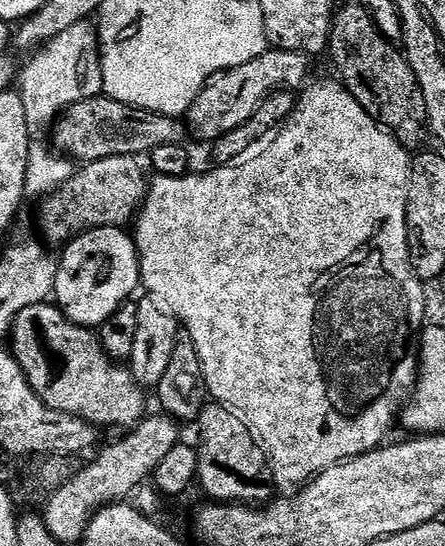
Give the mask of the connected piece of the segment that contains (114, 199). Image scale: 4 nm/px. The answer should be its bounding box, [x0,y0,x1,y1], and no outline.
[39,157,150,247]

